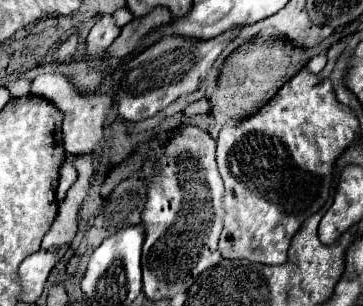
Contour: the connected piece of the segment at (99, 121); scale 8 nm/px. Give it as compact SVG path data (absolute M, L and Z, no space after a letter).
M40 74L32 80L32 92L42 98L50 98L56 108L64 114L64 124L62 124L62 134L64 134L64 150L70 154L88 154L92 152L104 138L102 126L104 118L108 114L108 108L112 104L110 94L78 94L70 80L62 74Z

